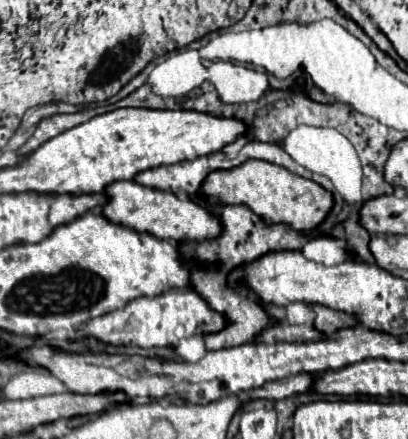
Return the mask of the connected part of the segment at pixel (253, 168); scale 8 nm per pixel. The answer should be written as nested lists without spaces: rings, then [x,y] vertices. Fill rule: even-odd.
[[[246,160],[244,164],[230,170],[212,170],[204,178],[200,194],[214,198],[220,204],[248,206],[256,216],[262,218],[264,224],[286,224],[300,234],[314,232],[334,206],[332,194],[320,184],[264,160]],[[306,194],[310,194],[310,198],[302,198]]]

